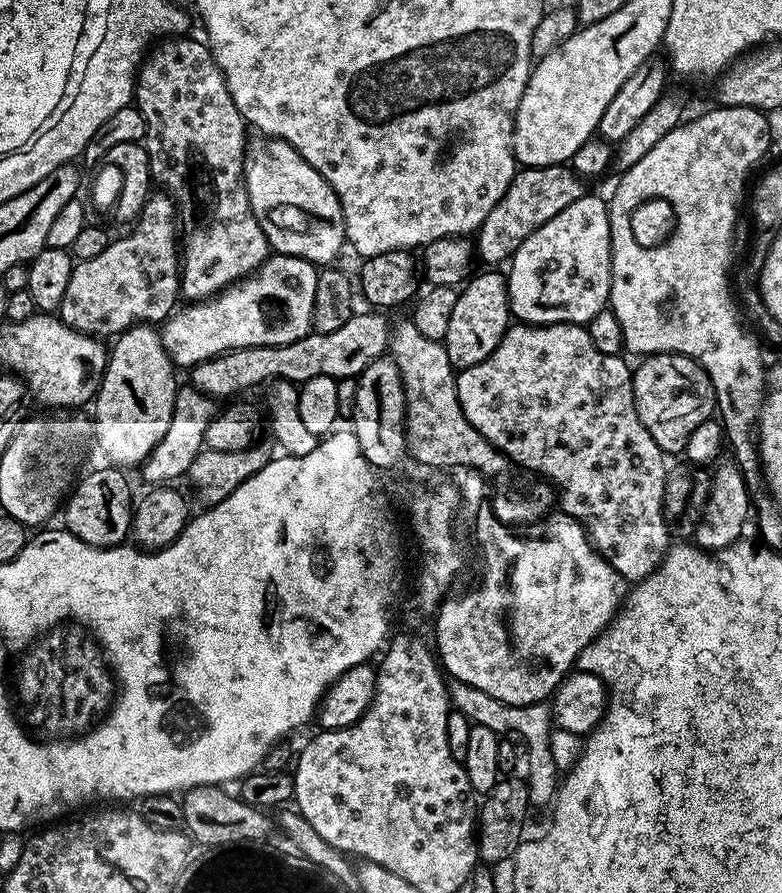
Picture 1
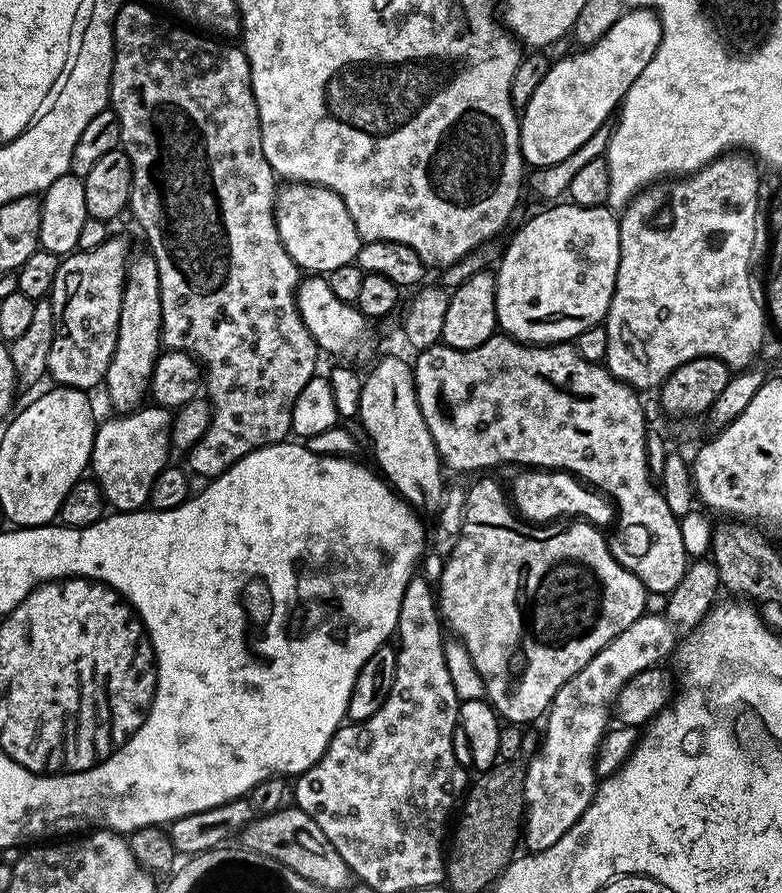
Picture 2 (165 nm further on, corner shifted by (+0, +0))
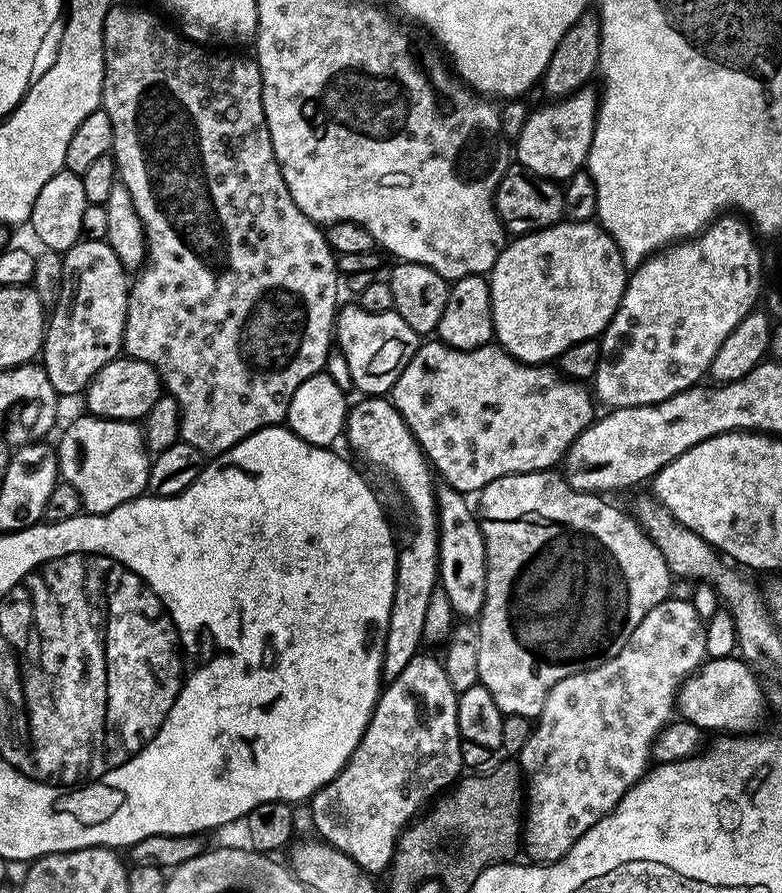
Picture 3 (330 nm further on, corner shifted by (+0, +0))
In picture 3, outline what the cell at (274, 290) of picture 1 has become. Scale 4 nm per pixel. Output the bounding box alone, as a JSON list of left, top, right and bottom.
[334,302,422,397]

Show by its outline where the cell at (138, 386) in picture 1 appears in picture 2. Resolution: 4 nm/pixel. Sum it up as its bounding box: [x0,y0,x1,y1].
[103,250,162,414]

